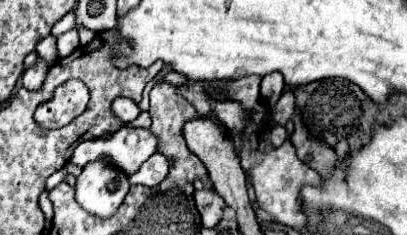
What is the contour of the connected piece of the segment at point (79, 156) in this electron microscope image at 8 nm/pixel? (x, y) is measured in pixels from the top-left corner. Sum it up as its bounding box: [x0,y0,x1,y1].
[71,128,157,174]

